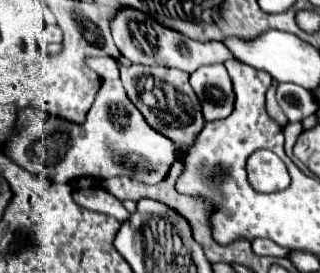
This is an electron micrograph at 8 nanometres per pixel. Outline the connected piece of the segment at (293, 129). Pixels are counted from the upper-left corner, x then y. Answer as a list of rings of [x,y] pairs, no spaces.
[[[289,123],[285,129],[283,129],[283,135],[285,135],[285,153],[287,157],[293,155],[293,145],[295,145],[295,137],[301,133],[301,125],[299,123]]]

